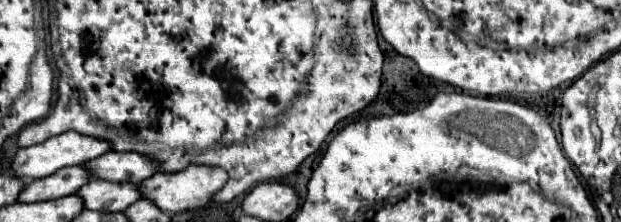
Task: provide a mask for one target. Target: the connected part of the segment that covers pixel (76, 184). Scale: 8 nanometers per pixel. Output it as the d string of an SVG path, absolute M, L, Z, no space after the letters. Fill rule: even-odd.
M69 166L65 170L57 170L51 176L29 180L27 186L19 192L17 202L31 204L31 202L45 202L45 200L63 198L63 196L75 194L77 188L81 188L89 180L91 178L89 178L89 174L85 174L83 166ZM41 196L51 196L51 198L41 198Z

